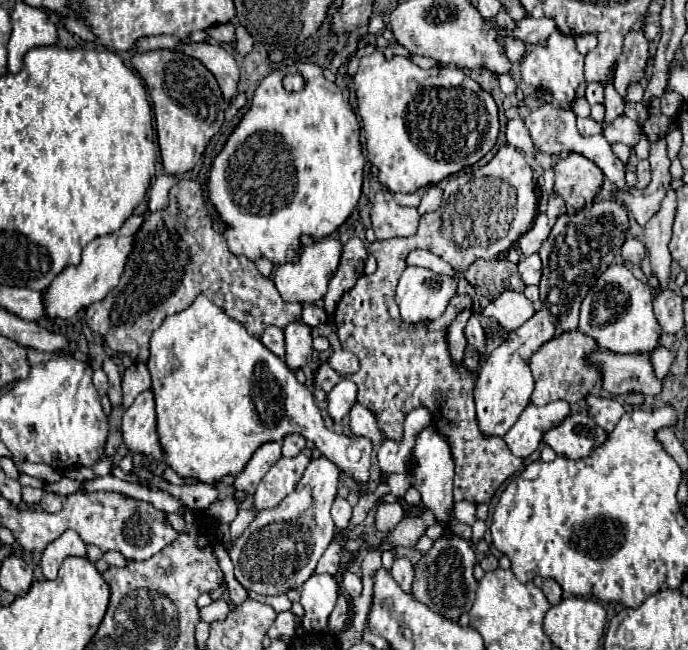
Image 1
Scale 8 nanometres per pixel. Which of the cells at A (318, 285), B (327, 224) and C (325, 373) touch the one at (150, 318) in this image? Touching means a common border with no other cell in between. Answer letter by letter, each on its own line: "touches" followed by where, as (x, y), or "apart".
A: touches (280, 293)
B: touches (232, 251)
C: apart

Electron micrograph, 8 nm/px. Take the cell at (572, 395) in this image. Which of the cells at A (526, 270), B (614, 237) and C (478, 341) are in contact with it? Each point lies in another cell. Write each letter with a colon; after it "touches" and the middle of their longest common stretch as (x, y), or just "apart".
A: apart
B: touches (534, 352)
C: apart

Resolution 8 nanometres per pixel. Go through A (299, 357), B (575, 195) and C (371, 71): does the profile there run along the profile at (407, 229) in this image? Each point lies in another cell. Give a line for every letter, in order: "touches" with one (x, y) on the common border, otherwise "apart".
A: apart
B: apart
C: touches (388, 189)

